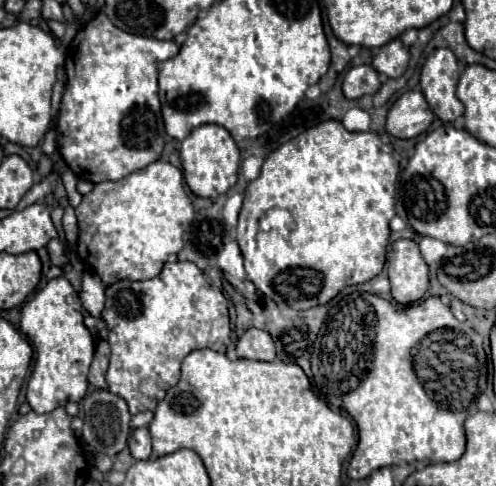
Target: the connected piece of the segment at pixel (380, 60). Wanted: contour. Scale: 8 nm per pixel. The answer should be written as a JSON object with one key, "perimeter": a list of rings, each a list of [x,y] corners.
{"perimeter":[[[401,39],[389,41],[373,57],[373,67],[379,73],[383,73],[385,77],[393,77],[393,79],[397,79],[397,77],[403,75],[407,63],[409,63],[409,51],[401,43]]]}

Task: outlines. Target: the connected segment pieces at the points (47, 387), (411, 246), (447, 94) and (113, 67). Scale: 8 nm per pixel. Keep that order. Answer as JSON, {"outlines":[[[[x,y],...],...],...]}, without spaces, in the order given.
{"outlines":[[[[65,275],[51,279],[21,311],[21,331],[31,339],[37,359],[27,381],[27,401],[35,413],[49,413],[69,401],[81,401],[87,393],[87,371],[95,353],[95,341],[83,323],[81,301]]],[[[397,239],[389,245],[387,273],[391,281],[391,295],[397,303],[415,303],[429,287],[427,263],[413,239]]],[[[435,49],[425,61],[419,81],[431,111],[441,121],[455,121],[463,115],[463,103],[455,95],[459,65],[451,49]]],[[[99,11],[91,21],[87,21],[67,49],[65,73],[67,87],[61,97],[61,109],[57,119],[57,151],[69,169],[83,181],[117,181],[133,171],[147,167],[157,161],[165,147],[165,125],[161,117],[159,87],[157,87],[157,65],[179,53],[175,41],[157,41],[151,37],[131,35],[115,27],[109,17]]]]}

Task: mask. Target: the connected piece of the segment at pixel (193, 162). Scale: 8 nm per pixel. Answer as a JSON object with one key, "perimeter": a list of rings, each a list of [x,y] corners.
{"perimeter":[[[199,125],[195,127],[183,141],[181,141],[181,165],[183,165],[183,177],[187,187],[199,195],[199,197],[219,197],[227,189],[231,189],[237,183],[239,173],[239,149],[229,135],[229,131],[221,125]]]}

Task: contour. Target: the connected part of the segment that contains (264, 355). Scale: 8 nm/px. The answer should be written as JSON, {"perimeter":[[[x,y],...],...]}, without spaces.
{"perimeter":[[[247,329],[243,337],[237,341],[237,357],[257,359],[257,361],[273,361],[275,359],[275,343],[269,333],[261,329]]]}

